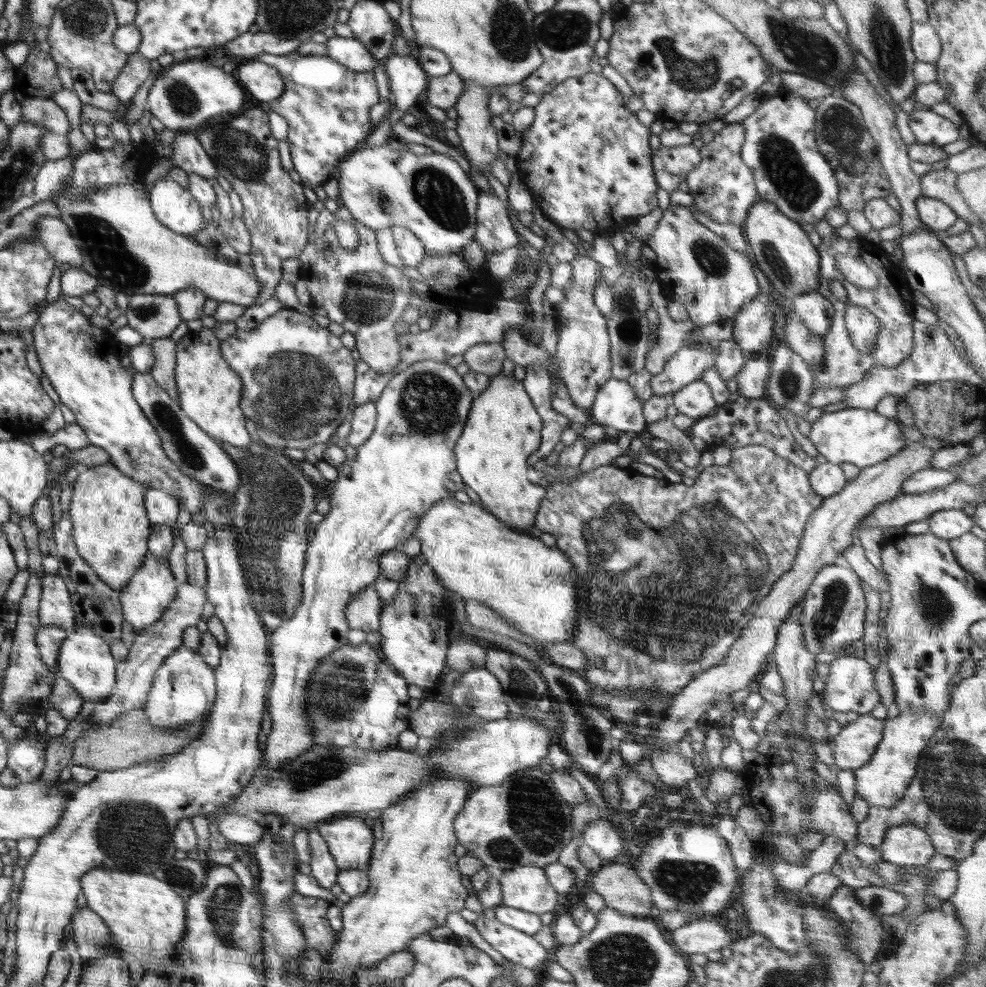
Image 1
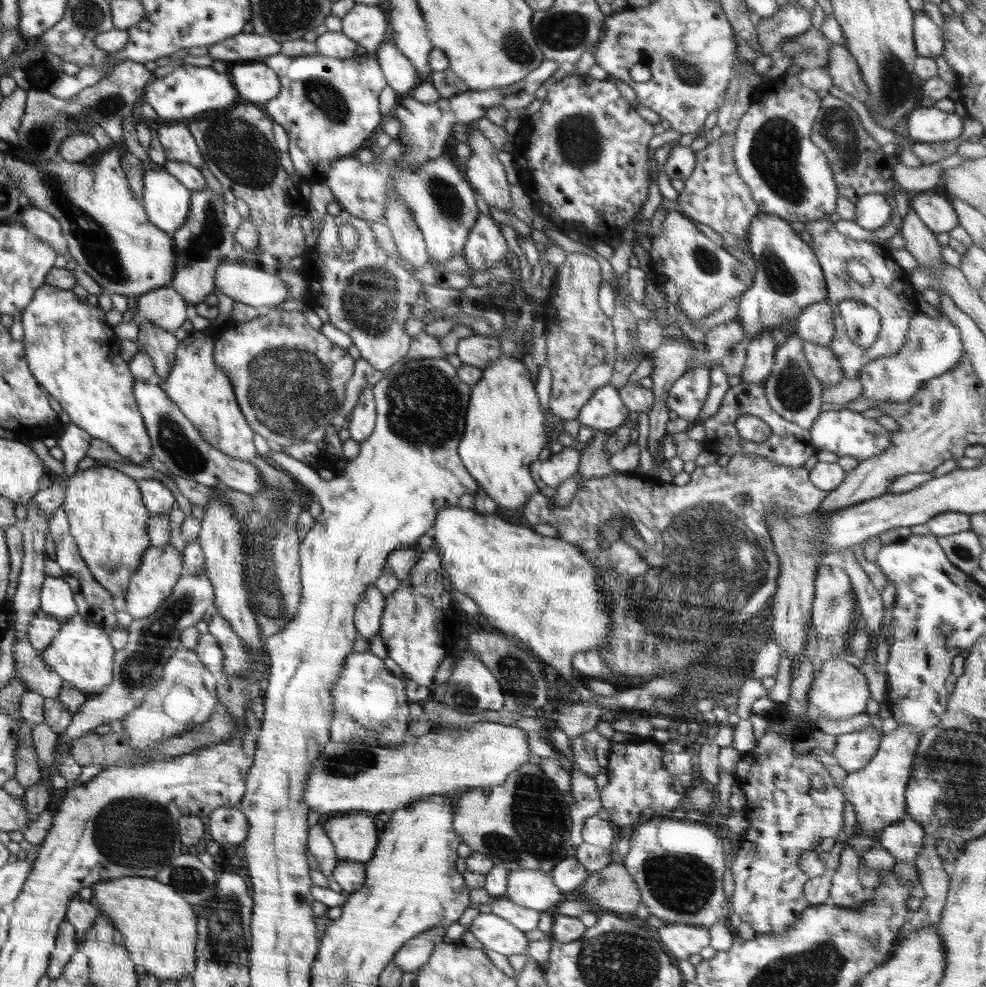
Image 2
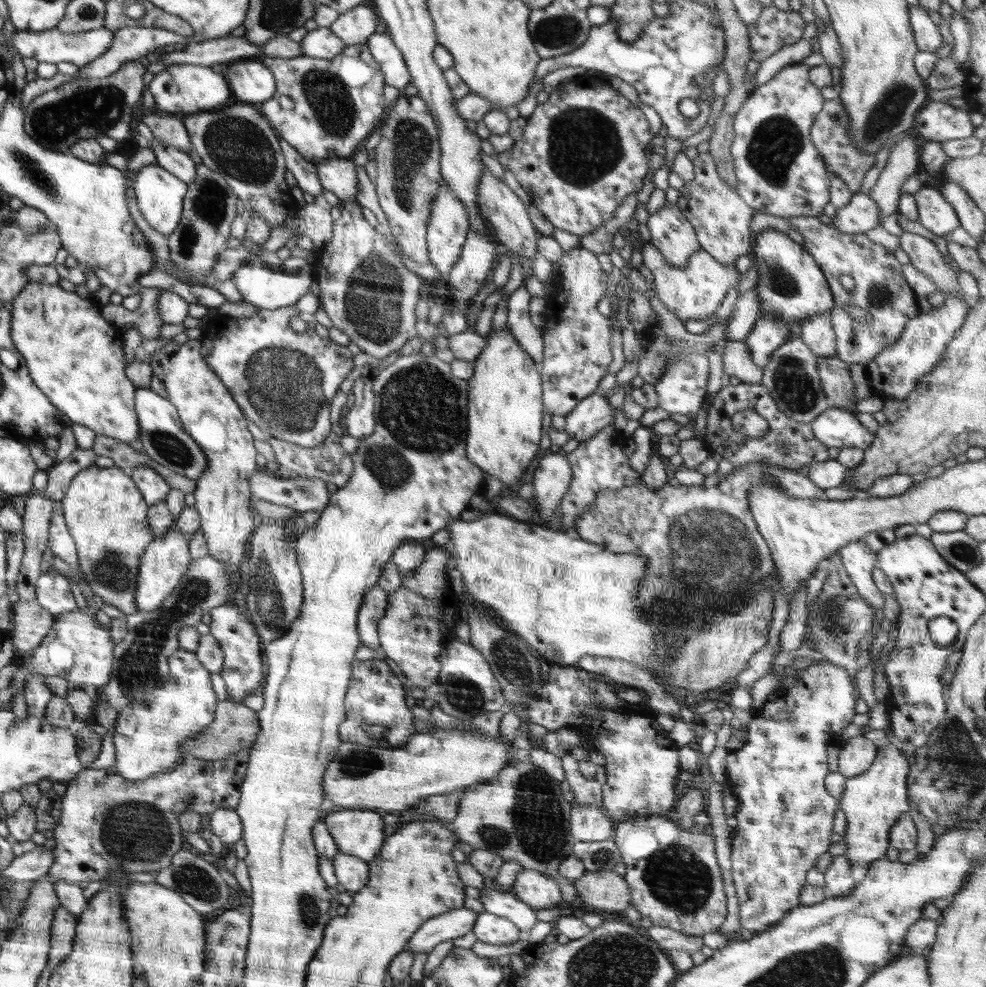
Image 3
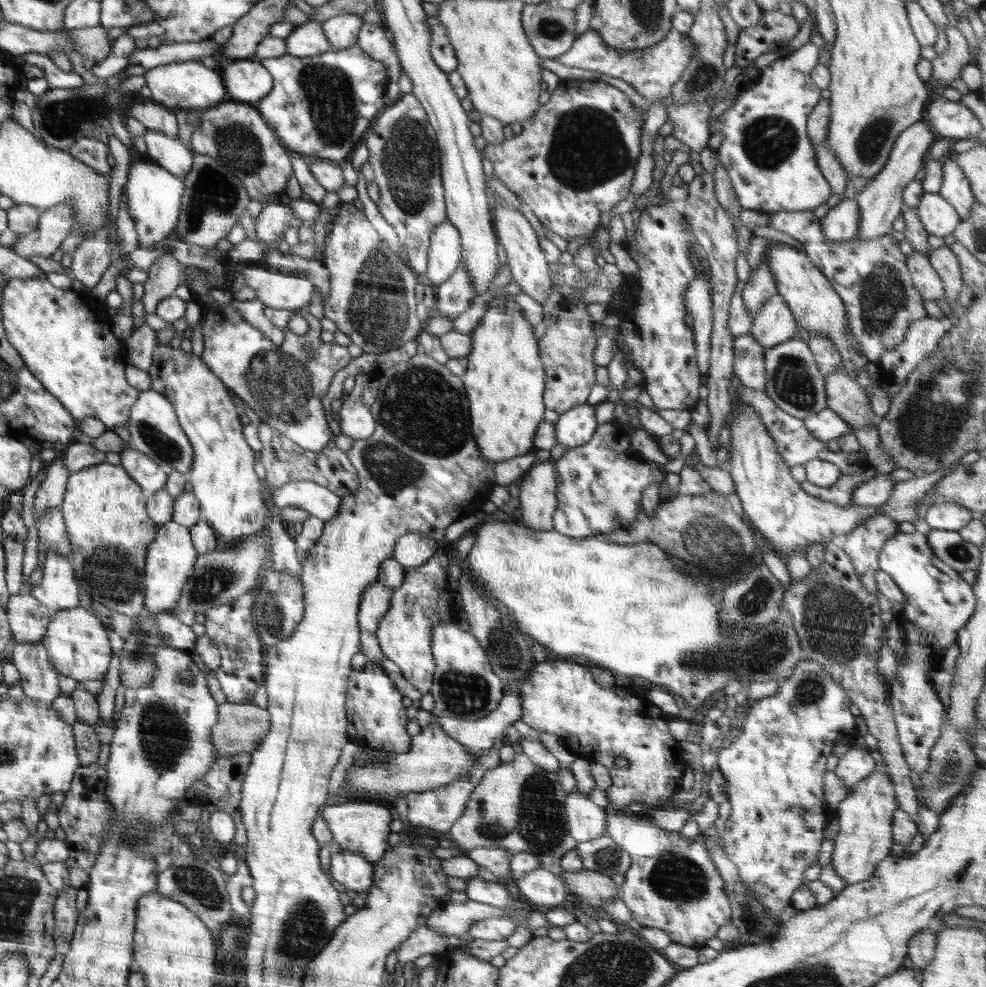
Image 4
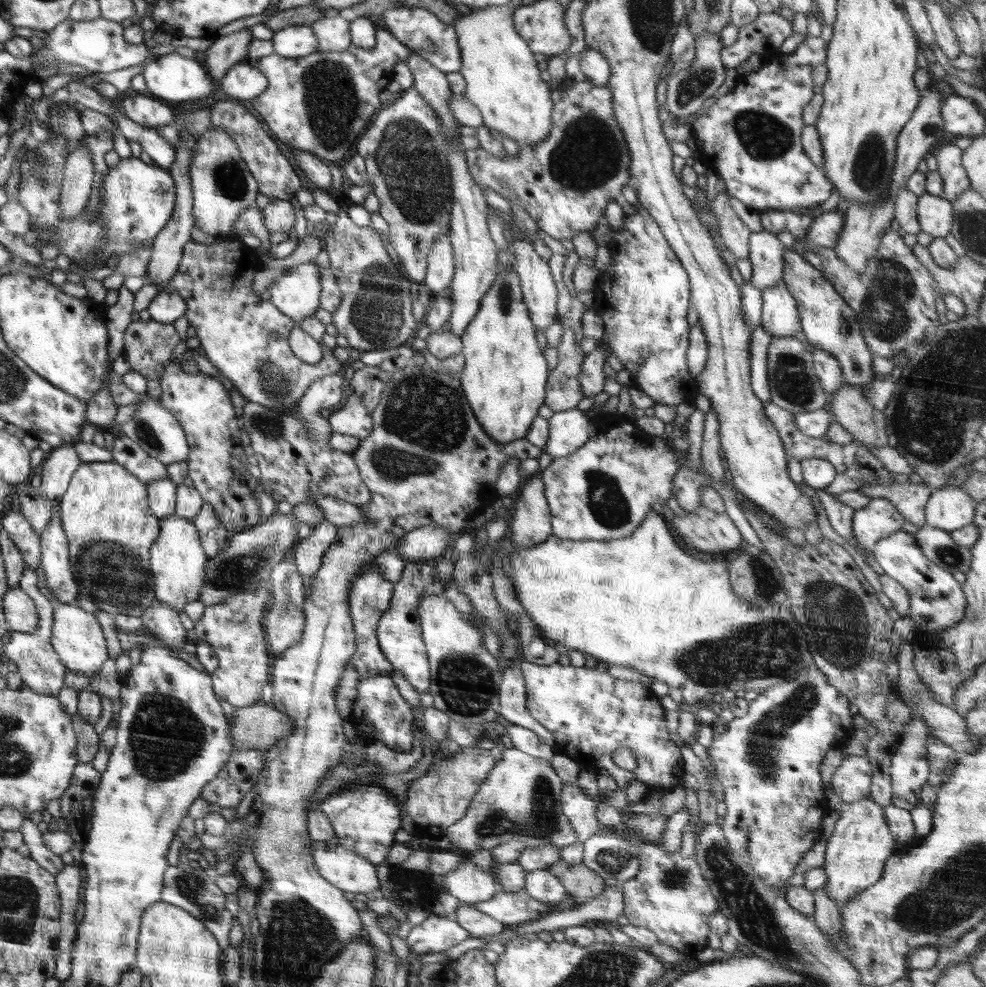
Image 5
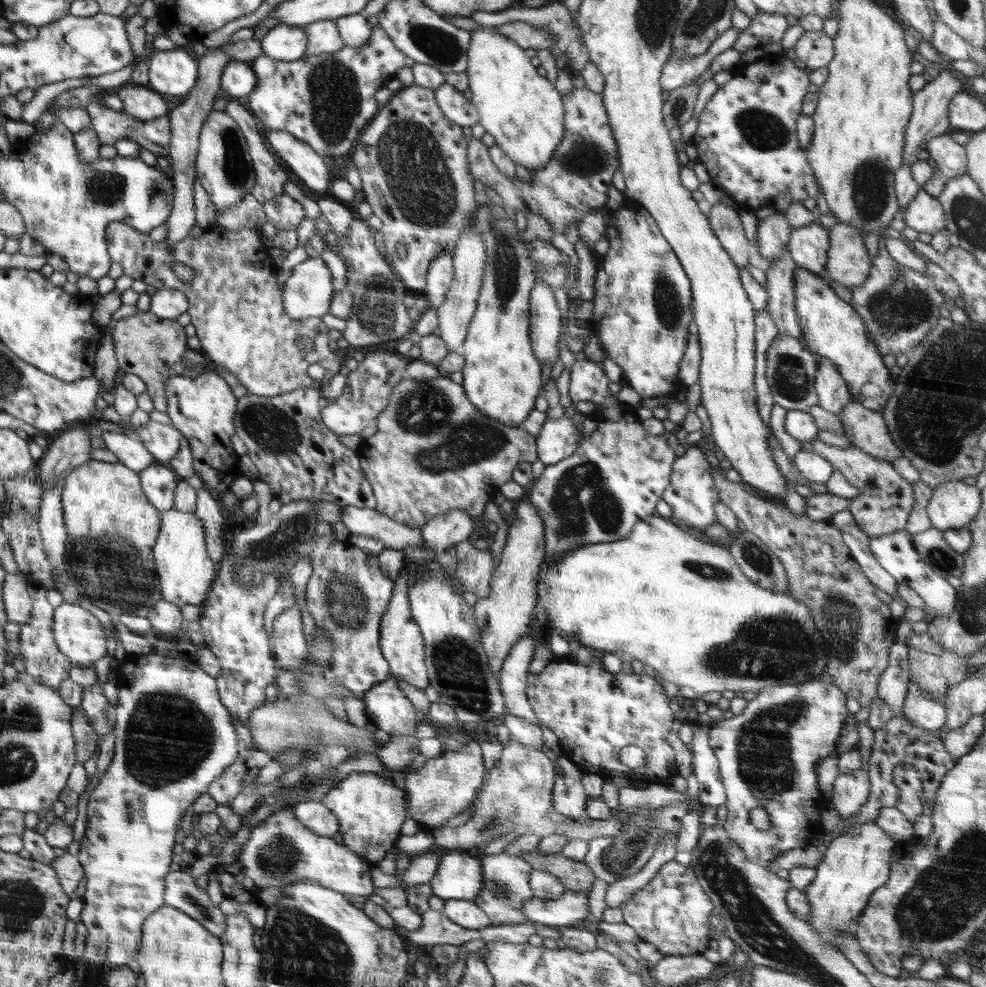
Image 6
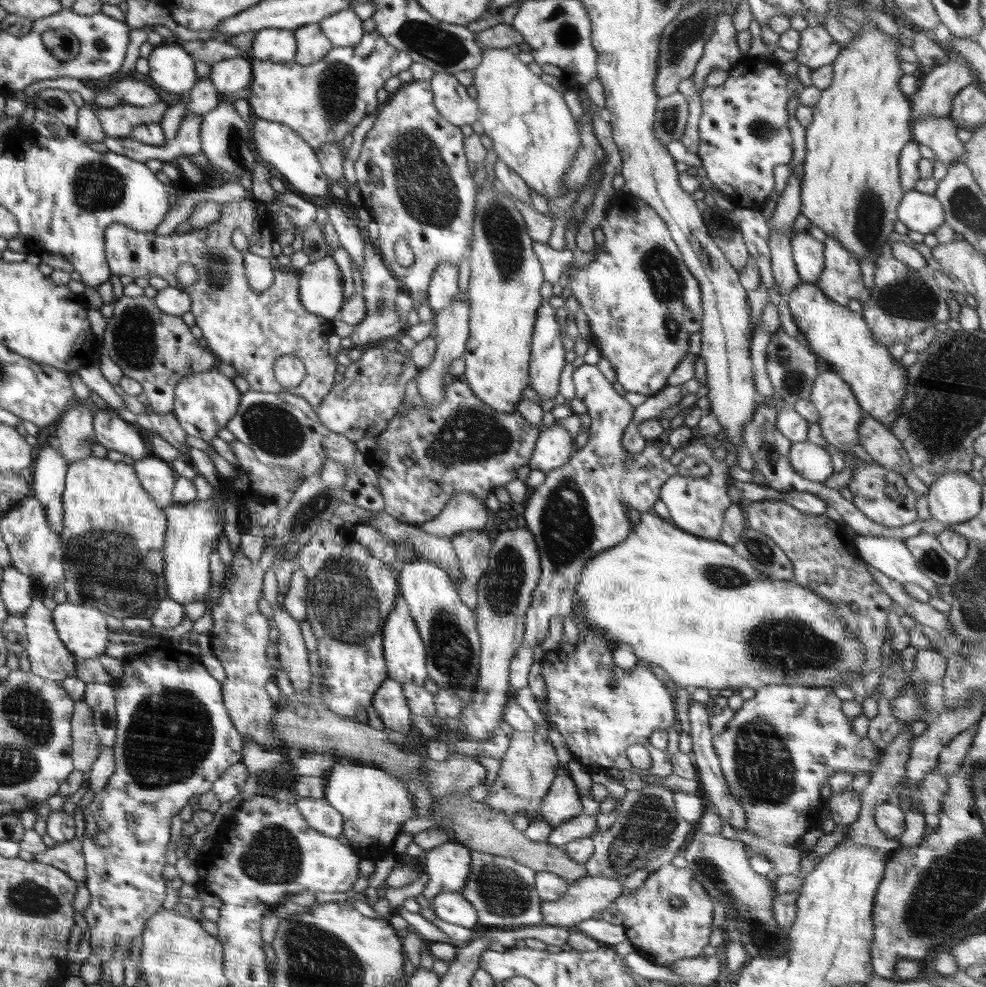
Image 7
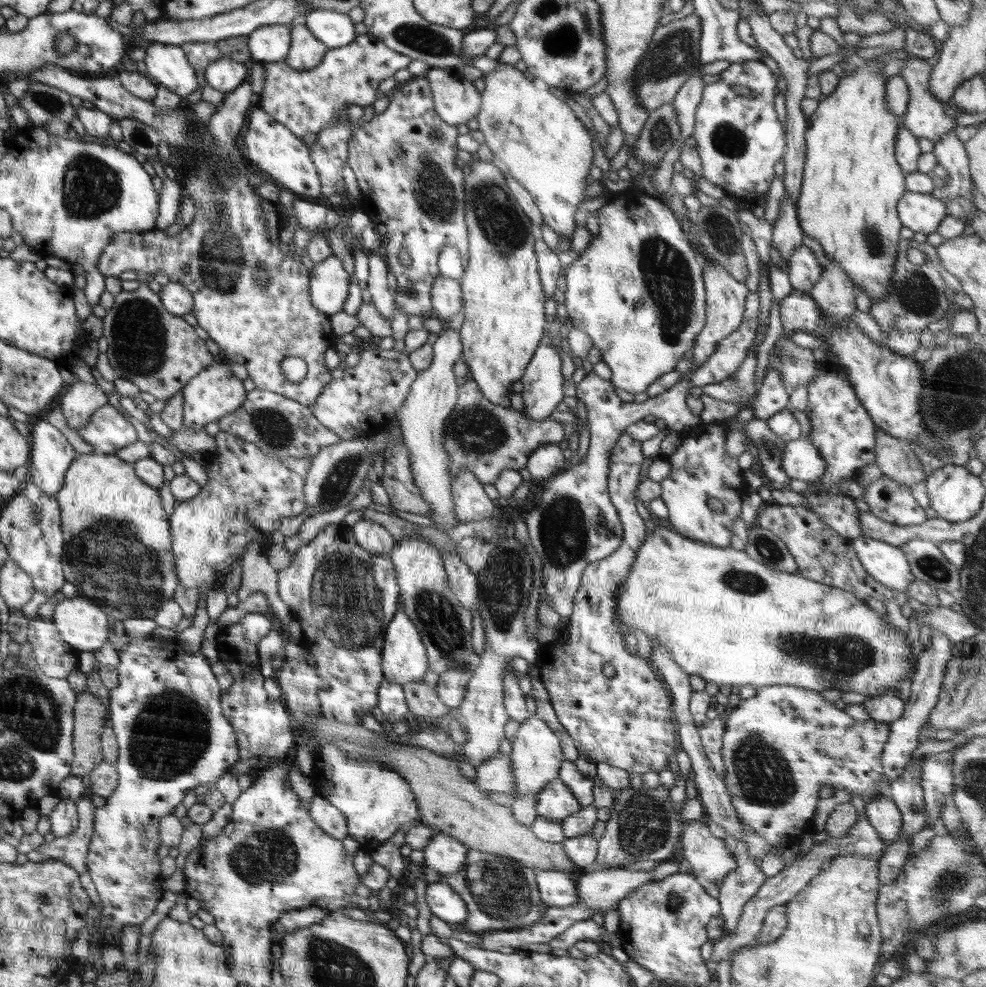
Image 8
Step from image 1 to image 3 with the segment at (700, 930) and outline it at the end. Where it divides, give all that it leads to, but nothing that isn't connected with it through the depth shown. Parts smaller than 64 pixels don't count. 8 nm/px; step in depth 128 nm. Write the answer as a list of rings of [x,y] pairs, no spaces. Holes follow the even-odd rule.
[[[652,925],[645,930],[646,935],[650,937],[661,949],[669,950],[687,950],[689,953],[698,952],[705,944],[702,937],[693,934],[684,934],[677,930],[672,930],[668,926]]]

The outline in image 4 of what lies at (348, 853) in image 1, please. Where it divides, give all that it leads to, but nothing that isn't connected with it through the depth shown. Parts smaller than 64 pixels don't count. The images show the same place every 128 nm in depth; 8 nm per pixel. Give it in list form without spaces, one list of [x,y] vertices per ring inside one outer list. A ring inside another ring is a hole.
[[[351,798],[344,803],[326,805],[320,816],[333,835],[335,850],[350,851],[362,855],[370,863],[375,863],[389,848],[390,822],[396,815],[393,808],[386,804]]]

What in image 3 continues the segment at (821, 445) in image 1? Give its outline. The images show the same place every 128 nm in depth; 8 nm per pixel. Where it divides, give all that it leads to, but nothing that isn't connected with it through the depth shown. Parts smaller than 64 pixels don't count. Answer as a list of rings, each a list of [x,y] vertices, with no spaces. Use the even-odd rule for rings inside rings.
[[[832,406],[809,422],[809,425],[813,435],[827,447],[855,446],[866,450],[875,437],[852,412]]]

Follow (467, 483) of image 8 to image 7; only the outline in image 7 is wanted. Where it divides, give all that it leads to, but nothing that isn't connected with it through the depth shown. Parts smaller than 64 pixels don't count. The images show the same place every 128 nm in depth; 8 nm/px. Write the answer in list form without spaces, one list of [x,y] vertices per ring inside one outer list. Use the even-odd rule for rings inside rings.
[[[455,494],[432,520],[422,523],[421,530],[451,540],[455,534],[465,530],[482,529],[488,522],[486,505],[474,494]]]

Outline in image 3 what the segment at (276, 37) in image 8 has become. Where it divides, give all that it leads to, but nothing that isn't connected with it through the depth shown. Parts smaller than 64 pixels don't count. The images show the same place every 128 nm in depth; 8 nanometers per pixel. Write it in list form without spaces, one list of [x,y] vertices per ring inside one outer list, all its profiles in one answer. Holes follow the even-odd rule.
[[[328,27],[307,32],[300,43],[302,55],[310,58],[334,58],[346,46]]]

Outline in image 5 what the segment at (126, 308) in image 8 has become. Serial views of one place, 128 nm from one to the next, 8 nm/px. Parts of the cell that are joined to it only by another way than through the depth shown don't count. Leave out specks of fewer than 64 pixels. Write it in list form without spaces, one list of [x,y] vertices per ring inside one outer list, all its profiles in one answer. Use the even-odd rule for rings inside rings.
[[[152,318],[147,321],[139,319],[138,321],[132,321],[131,324],[127,326],[127,329],[124,330],[124,350],[122,355],[124,359],[130,363],[131,371],[139,372],[144,378],[147,378],[147,380],[159,380],[167,364],[170,363],[170,360],[176,358],[173,352],[179,351],[181,339],[182,337],[177,333],[173,323],[161,323]]]

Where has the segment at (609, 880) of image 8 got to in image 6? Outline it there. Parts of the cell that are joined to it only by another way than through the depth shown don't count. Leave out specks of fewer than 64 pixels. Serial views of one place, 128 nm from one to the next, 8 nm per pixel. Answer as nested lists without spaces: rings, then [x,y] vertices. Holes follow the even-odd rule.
[[[566,890],[557,899],[533,896],[521,906],[521,913],[536,924],[549,927],[573,925],[588,916],[588,895],[589,892]]]

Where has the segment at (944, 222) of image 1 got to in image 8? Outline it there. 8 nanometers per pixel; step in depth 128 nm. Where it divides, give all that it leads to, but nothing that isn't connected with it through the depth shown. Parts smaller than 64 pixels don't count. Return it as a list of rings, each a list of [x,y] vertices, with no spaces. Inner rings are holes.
[[[906,191],[897,204],[902,227],[926,235],[933,233],[947,216],[945,204],[930,193]]]

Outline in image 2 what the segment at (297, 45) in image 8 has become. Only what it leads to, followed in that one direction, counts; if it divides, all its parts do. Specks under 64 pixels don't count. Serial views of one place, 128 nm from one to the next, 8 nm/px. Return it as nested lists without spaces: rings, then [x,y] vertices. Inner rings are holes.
[[[356,3],[350,12],[341,18],[341,22],[341,33],[357,42],[361,50],[374,56],[380,44],[386,41],[384,33],[388,30],[389,19],[381,3],[376,5]]]

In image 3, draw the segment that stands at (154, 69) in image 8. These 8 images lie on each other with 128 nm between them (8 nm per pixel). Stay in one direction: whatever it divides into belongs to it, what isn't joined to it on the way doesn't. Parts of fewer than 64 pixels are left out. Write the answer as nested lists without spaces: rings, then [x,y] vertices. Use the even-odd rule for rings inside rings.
[[[194,64],[170,65],[154,75],[147,91],[153,96],[160,111],[170,112],[170,115],[190,115],[194,110],[208,111],[208,108],[220,107],[232,94],[222,74],[216,74],[208,66]]]

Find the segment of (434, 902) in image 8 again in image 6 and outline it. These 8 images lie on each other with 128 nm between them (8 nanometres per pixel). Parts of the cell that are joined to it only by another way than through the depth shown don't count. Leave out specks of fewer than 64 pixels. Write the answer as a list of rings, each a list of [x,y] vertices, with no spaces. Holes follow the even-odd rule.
[[[445,899],[444,910],[441,912],[464,928],[479,929],[492,926],[486,913],[473,900]]]

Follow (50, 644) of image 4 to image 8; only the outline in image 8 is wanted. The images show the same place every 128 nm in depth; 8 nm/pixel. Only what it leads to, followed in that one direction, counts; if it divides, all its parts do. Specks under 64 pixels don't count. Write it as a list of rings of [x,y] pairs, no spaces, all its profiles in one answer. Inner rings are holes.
[[[65,598],[54,608],[53,622],[58,635],[80,651],[98,650],[108,640],[106,614],[84,598]]]

